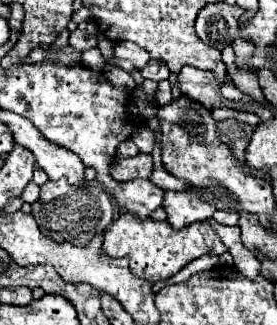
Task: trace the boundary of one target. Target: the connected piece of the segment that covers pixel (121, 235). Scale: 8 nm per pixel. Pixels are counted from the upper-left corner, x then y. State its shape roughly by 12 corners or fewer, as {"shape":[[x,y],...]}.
{"shape":[[121,214],[103,234],[103,254],[129,256],[151,282],[203,254],[223,254],[209,222],[173,230]]}

